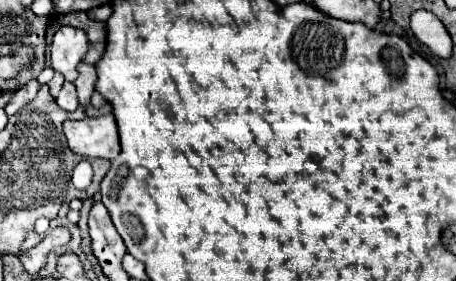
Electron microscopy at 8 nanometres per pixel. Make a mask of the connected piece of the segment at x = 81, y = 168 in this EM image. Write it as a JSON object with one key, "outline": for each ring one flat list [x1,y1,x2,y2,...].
{"outline":[[84,160,77,164,75,169,73,170,71,181,77,189,84,190,91,184,92,177,92,166,88,161]]}

